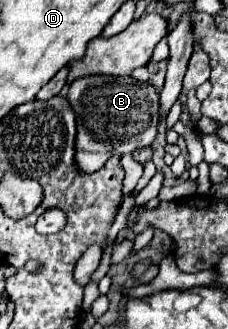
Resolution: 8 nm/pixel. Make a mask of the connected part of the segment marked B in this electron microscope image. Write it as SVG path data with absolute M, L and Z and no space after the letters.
M89 75L71 83L67 99L77 115L75 165L81 171L97 171L113 153L131 153L139 147L151 145L157 137L159 95L155 87L149 83L141 83L133 77Z

